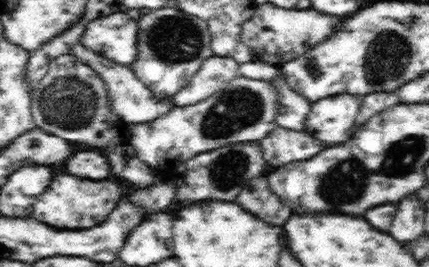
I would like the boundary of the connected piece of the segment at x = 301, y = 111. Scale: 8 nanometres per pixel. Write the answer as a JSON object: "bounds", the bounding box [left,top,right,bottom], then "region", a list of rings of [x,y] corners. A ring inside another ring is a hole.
{"bounds":[269,76,312,130],"region":[[[284,76],[273,78],[269,82],[276,84],[277,90],[281,91],[281,112],[277,114],[278,126],[289,130],[302,130],[312,102],[291,90]]]}

